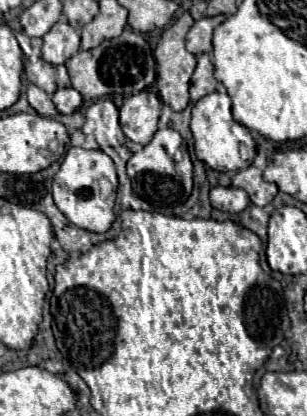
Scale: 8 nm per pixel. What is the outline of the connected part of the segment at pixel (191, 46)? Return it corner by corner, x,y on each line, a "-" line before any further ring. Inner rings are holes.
213,16
213,18
201,18
197,20
189,34
187,34
187,50
195,56
203,54
203,52
211,52
211,38
213,38
213,30
225,20
225,16

